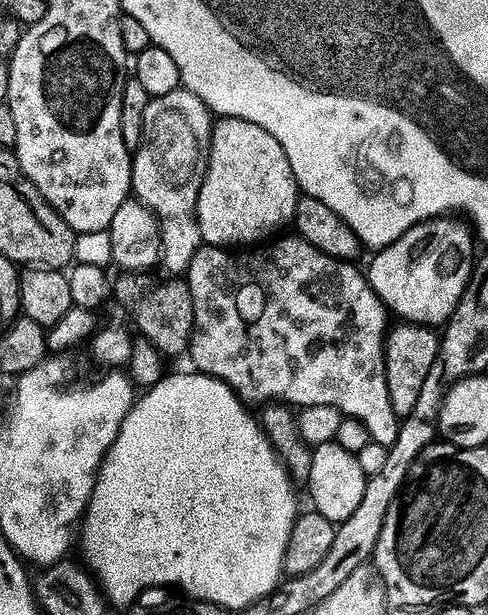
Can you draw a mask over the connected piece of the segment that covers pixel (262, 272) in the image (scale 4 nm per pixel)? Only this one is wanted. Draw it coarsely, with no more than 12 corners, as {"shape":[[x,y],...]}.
{"shape":[[298,235],[203,245],[189,360],[389,451],[390,312]]}

